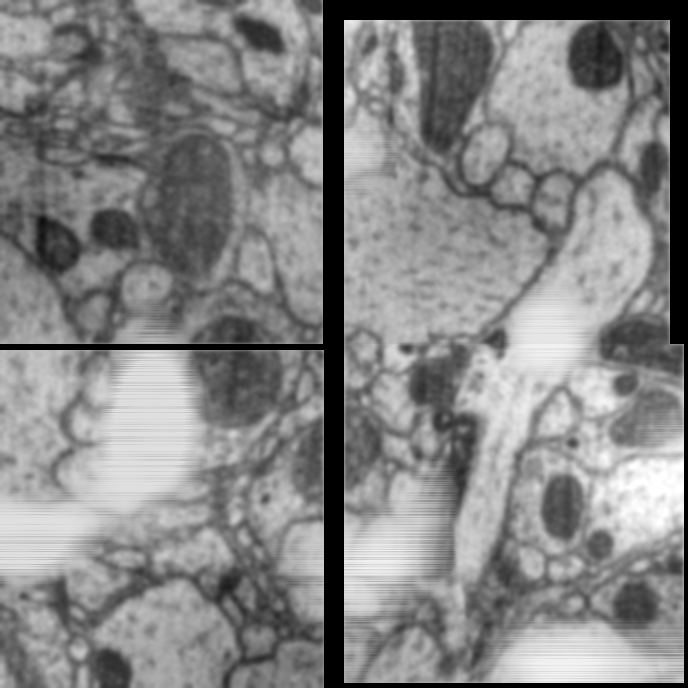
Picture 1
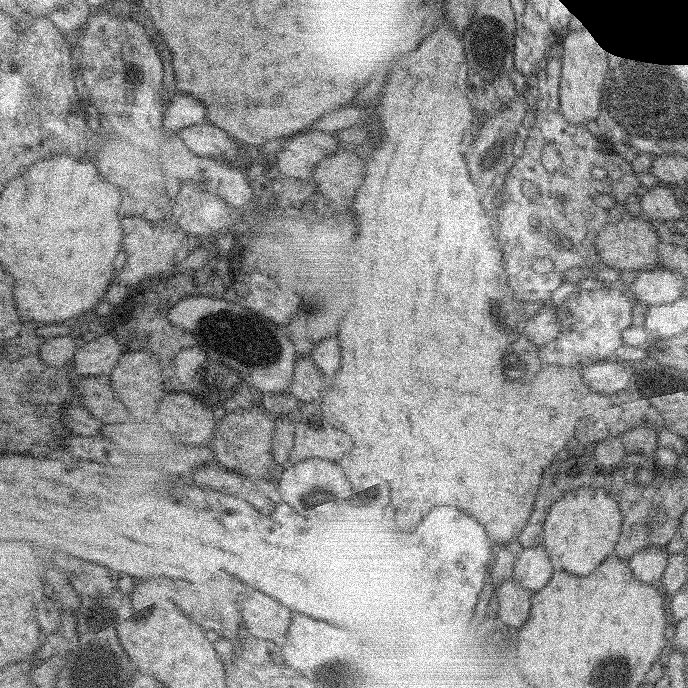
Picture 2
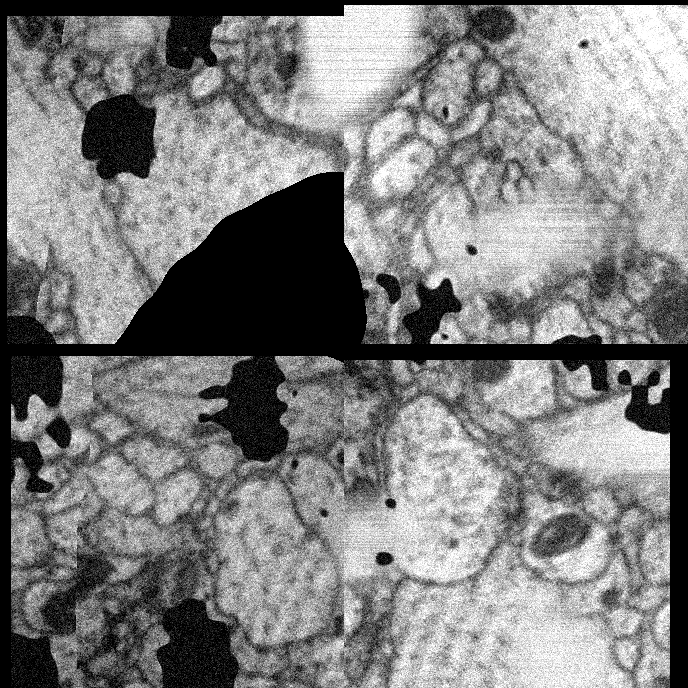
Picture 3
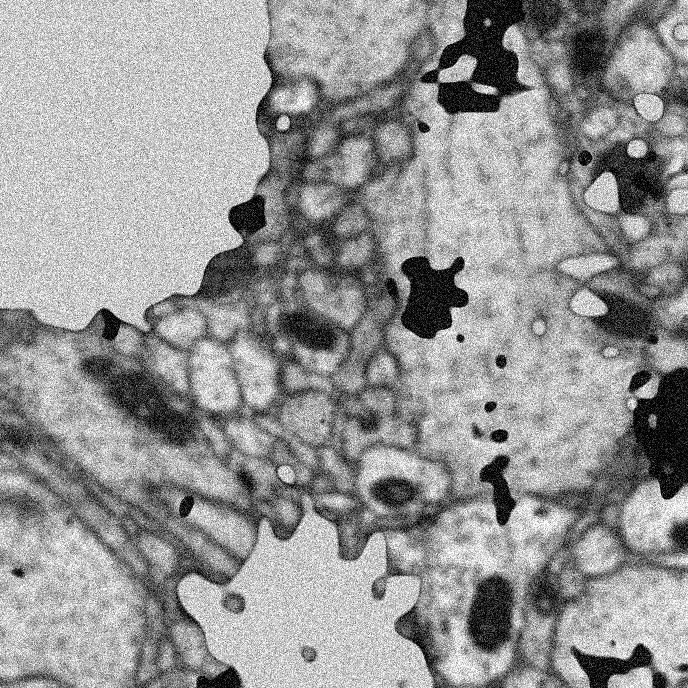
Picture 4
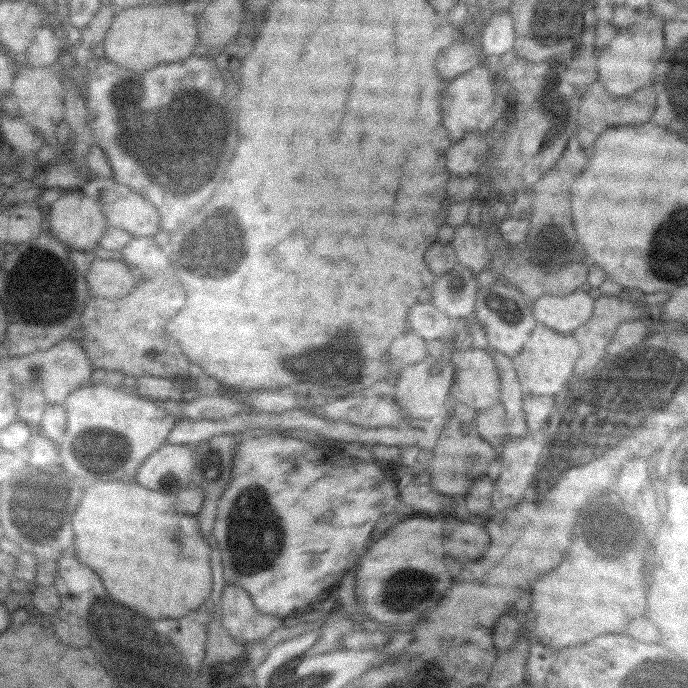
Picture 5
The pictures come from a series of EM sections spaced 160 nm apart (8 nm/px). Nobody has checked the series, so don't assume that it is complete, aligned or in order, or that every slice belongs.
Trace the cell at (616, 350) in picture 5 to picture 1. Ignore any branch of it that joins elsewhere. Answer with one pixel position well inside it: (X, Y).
(259, 640)

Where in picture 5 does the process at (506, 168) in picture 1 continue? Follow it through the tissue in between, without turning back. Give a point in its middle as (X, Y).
(167, 470)

